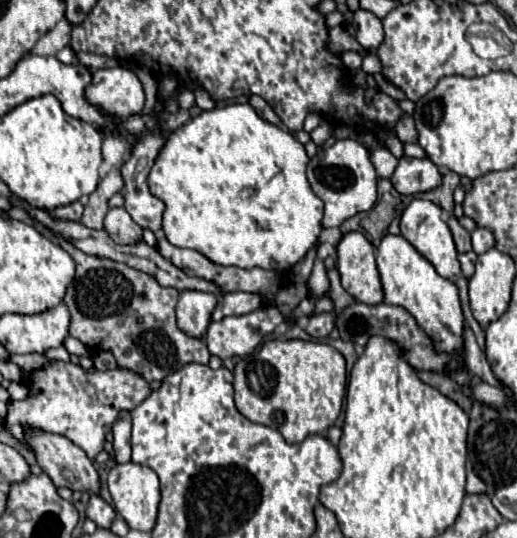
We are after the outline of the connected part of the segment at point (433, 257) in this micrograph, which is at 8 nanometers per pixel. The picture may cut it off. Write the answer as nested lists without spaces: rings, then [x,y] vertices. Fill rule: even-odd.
[[[414,198],[406,210],[402,212],[400,218],[400,234],[436,268],[436,272],[442,278],[452,278],[460,272],[460,262],[458,262],[458,252],[454,250],[454,240],[450,234],[450,228],[442,220],[442,208],[436,206],[430,200],[420,200]]]

